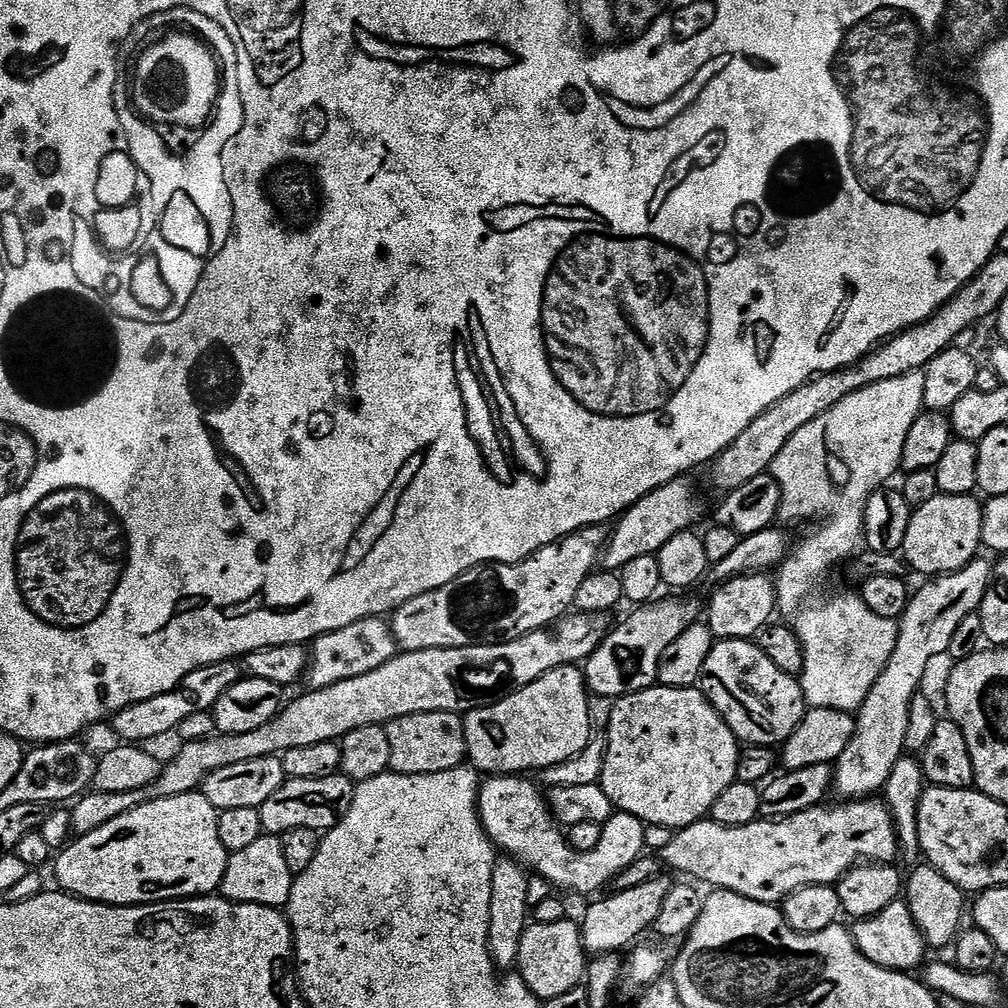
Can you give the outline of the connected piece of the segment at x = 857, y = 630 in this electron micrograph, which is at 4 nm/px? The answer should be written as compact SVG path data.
M852 591L844 592L841 596L832 596L829 600L824 600L821 604L814 605L813 608L802 609L793 620L790 620L790 627L795 632L797 640L800 641L800 651L804 654L804 668L801 670L798 679L804 691L805 705L808 708L829 708L830 710L842 710L843 712L855 713L862 706L866 694L870 694L874 682L878 682L878 674L882 674L886 662L890 662L890 654L894 654L894 642L896 641L898 624L895 620L887 620L878 614L874 614L874 610L870 610L870 606L866 606L863 598L855 591Z

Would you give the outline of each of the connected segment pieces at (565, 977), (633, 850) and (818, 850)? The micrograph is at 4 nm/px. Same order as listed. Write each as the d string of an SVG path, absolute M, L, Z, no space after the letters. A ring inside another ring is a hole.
M571 918L558 922L529 923L518 946L515 967L526 986L530 986L532 993L542 1002L558 998L558 994L566 994L566 990L581 987L586 976L586 953L580 938L579 923Z
M520 774L489 775L480 785L478 807L484 832L492 839L493 845L558 890L569 888L572 892L596 892L607 884L611 885L621 872L646 852L646 826L634 818L634 814L621 811L613 814L602 826L604 836L598 838L594 850L573 850L563 831L555 824L545 795Z
M852 798L847 802L840 802L844 804L836 804L831 808L828 802L823 804L817 804L815 808L810 810L802 810L798 814L793 816L781 816L779 818L761 818L755 820L753 824L747 824L746 826L734 826L733 828L727 828L721 824L716 824L712 819L705 818L699 820L696 824L691 824L685 828L679 829L670 838L670 844L662 851L662 860L665 865L668 864L676 872L685 872L685 877L695 878L697 881L705 880L706 883L712 884L713 889L727 890L738 894L739 896L745 896L750 898L754 902L762 902L763 904L775 904L779 905L783 901L785 896L789 896L794 890L799 888L805 888L806 886L814 886L815 884L831 884L835 885L851 870L865 862L875 862L878 864L892 864L897 859L897 841L896 841L896 826L892 821L892 816L888 812L888 808L884 802L881 802L876 798Z

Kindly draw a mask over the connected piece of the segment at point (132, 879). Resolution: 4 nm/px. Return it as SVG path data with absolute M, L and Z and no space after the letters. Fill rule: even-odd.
M197 790L178 794L170 798L158 798L145 804L140 804L134 810L126 810L126 814L118 814L118 818L110 818L106 826L98 826L98 830L90 830L90 834L76 836L59 853L56 860L56 880L63 891L79 896L82 900L95 900L97 904L158 904L161 900L187 900L194 896L206 896L215 893L222 882L222 874L226 874L230 853L222 846L222 838L218 838L218 818L220 812L204 797L203 791Z

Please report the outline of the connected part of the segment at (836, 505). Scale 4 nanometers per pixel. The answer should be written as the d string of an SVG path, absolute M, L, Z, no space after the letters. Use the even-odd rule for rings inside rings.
M917 370L910 374L902 374L898 378L886 378L842 398L826 414L818 414L814 422L806 422L786 446L774 458L770 475L776 479L780 487L780 515L783 520L816 520L820 512L824 512L824 528L828 532L812 532L800 548L793 547L790 555L775 573L776 598L781 613L792 612L796 608L796 592L808 592L815 580L820 580L840 560L840 535L844 528L857 527L858 502L863 502L874 492L889 483L895 472L901 471L900 459L907 438L907 431L914 426L915 420L925 411L923 394L926 391L927 374Z

